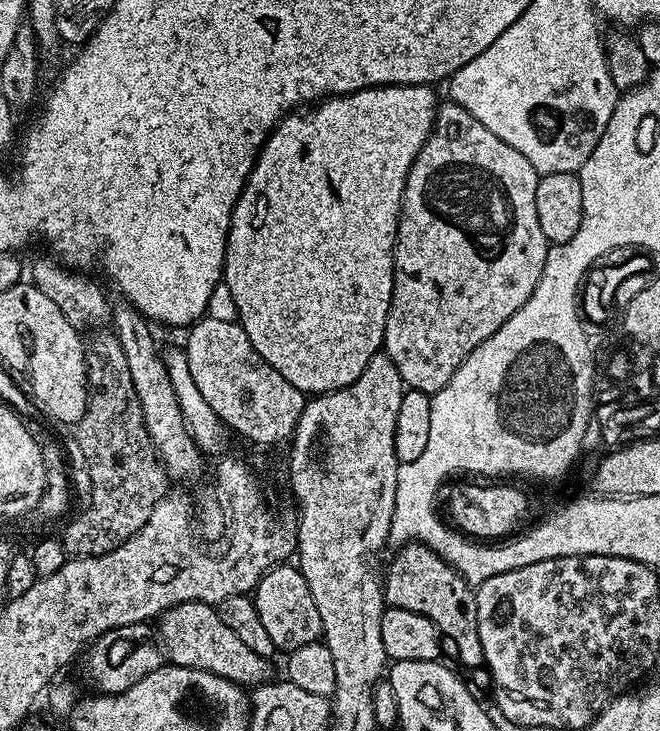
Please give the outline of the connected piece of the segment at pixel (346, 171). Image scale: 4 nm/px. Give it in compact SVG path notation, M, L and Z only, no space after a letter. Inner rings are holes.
M394 84L383 88L364 88L361 92L351 92L349 96L333 96L317 103L313 112L308 112L305 116L296 116L300 114L289 114L276 125L276 128L268 135L268 141L264 143L264 149L256 158L256 164L252 168L252 173L248 175L248 182L244 186L243 194L238 198L236 209L232 212L232 229L228 232L228 241L226 242L226 254L224 255L224 274L222 283L230 286L230 294L234 294L234 306L238 306L238 323L246 330L254 350L267 364L290 386L305 394L323 394L325 392L337 392L346 386L353 384L360 375L366 370L366 366L381 351L384 342L384 331L386 330L386 318L390 310L392 301L392 252L396 249L396 231L400 225L400 204L404 201L404 187L409 170L412 169L412 163L416 161L416 155L422 150L422 146L428 141L428 136L432 133L432 121L434 119L434 103L432 104L433 89L427 84Z

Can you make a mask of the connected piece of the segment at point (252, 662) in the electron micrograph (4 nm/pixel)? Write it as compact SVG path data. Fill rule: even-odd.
M198 600L175 604L159 617L162 652L171 663L182 664L187 668L202 668L234 680L241 686L259 686L269 679L272 672L269 657L254 654L250 646L238 639L238 634L222 622L215 607Z

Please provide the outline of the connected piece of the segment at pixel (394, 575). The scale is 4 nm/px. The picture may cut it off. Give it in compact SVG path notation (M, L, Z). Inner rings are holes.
M409 542L399 549L388 568L388 581L383 581L385 601L391 607L405 608L422 614L434 622L445 641L452 643L456 656L468 668L485 663L484 647L478 634L478 610L476 593L451 564L424 544Z

